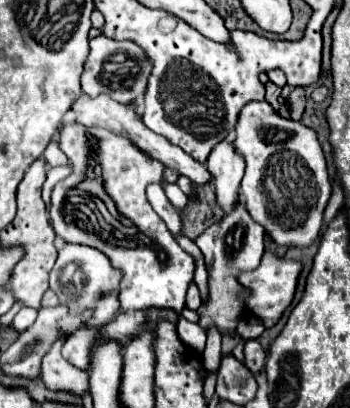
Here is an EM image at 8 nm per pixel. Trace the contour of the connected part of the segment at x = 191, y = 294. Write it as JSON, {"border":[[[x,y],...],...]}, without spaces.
{"border":[[[190,282],[190,286],[188,286],[188,294],[186,294],[186,306],[188,306],[190,310],[196,310],[196,308],[200,306],[200,302],[202,302],[202,298],[200,298],[200,290],[198,290],[196,282]]]}

